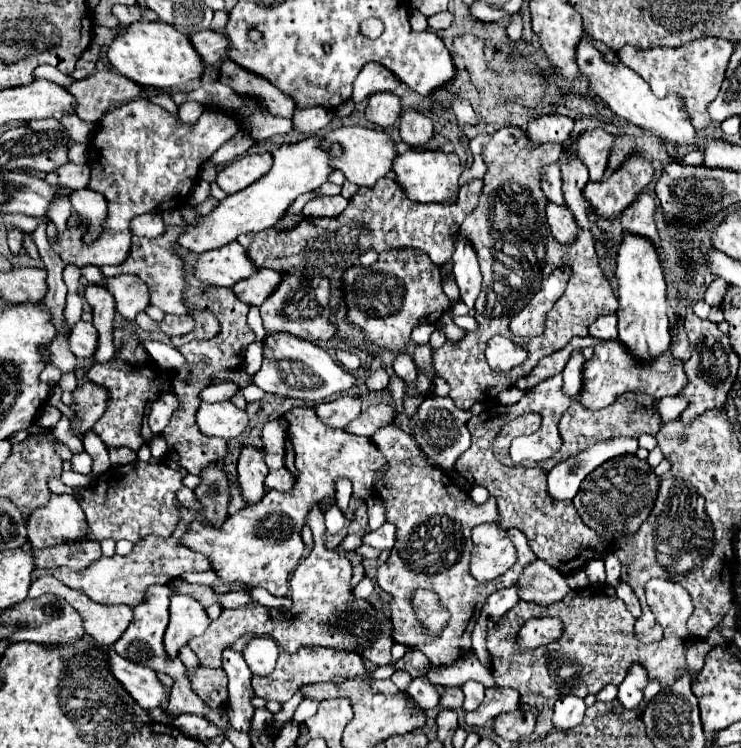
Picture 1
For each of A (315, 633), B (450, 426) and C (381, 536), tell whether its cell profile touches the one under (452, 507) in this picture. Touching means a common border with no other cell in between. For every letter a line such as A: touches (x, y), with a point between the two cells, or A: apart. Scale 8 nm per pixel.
A: touches (391, 628)
B: touches (450, 477)
C: touches (395, 533)

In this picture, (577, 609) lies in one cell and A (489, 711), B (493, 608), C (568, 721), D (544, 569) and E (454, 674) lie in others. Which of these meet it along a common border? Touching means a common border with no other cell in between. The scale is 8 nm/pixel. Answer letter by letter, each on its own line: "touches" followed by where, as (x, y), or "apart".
A: touches (510, 688)
B: touches (505, 612)
C: touches (572, 694)
D: touches (541, 604)
E: touches (494, 678)

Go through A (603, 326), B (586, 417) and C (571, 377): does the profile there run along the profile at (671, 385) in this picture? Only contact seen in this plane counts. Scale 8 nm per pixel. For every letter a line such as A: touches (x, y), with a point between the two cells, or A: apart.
A: touches (608, 339)
B: touches (615, 400)
C: touches (583, 379)

